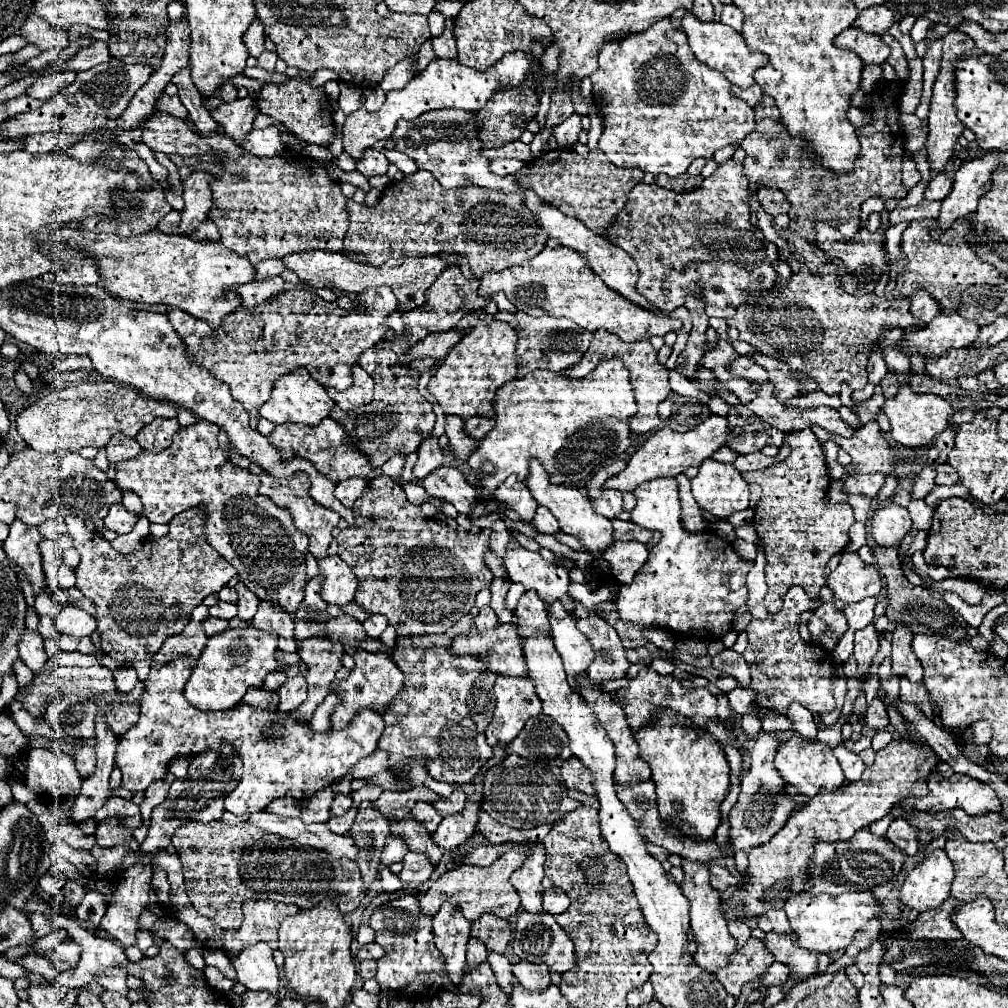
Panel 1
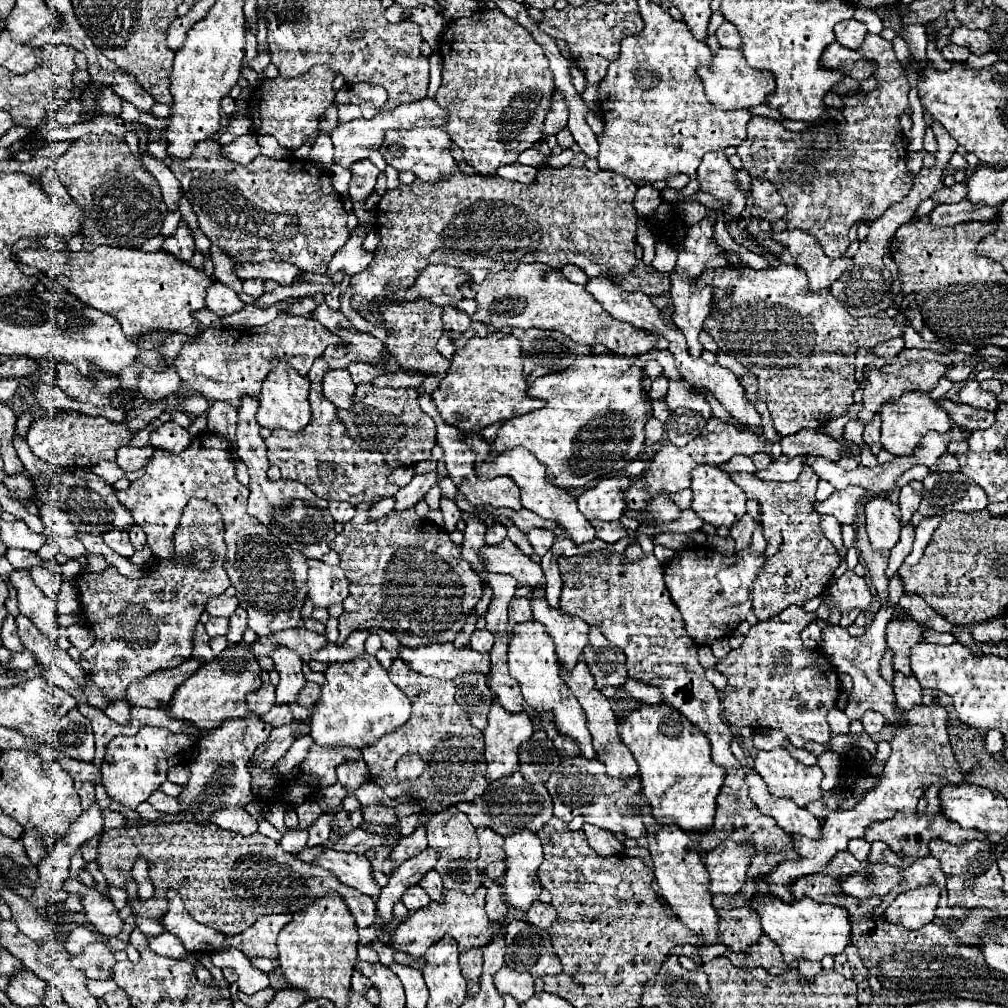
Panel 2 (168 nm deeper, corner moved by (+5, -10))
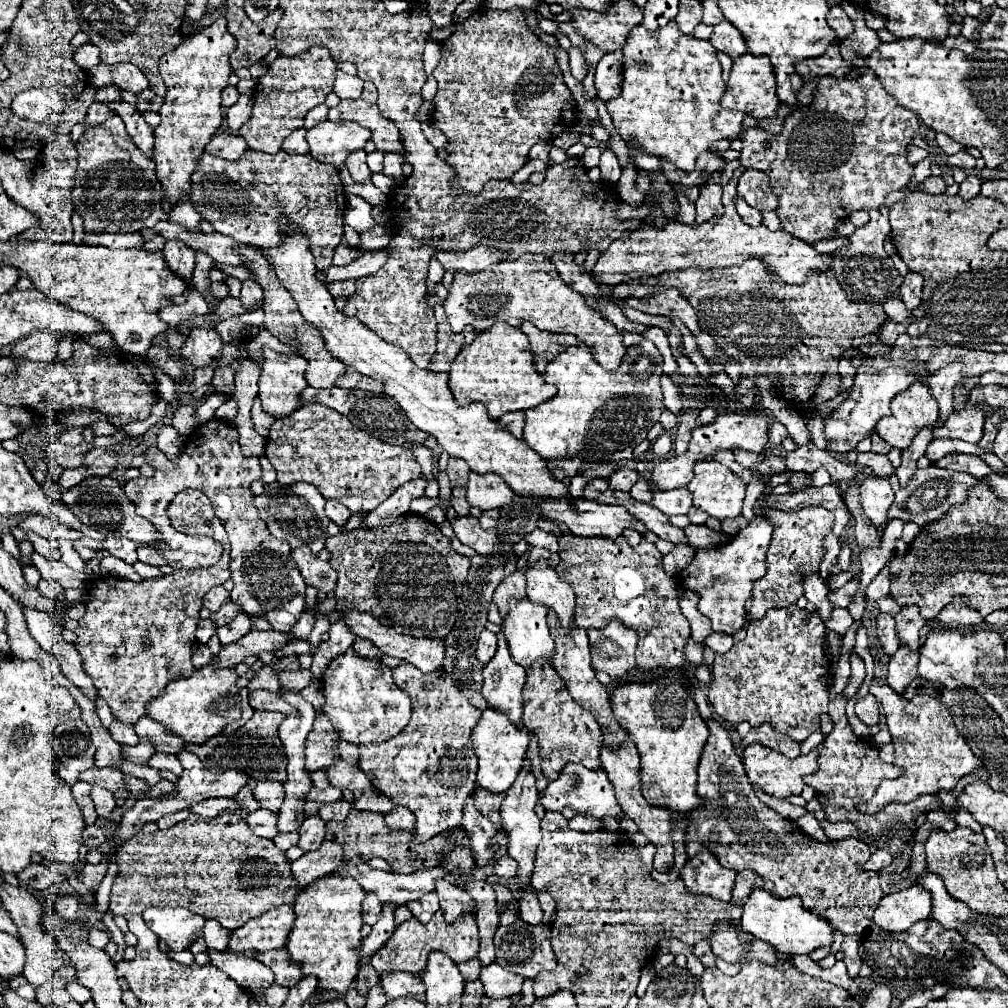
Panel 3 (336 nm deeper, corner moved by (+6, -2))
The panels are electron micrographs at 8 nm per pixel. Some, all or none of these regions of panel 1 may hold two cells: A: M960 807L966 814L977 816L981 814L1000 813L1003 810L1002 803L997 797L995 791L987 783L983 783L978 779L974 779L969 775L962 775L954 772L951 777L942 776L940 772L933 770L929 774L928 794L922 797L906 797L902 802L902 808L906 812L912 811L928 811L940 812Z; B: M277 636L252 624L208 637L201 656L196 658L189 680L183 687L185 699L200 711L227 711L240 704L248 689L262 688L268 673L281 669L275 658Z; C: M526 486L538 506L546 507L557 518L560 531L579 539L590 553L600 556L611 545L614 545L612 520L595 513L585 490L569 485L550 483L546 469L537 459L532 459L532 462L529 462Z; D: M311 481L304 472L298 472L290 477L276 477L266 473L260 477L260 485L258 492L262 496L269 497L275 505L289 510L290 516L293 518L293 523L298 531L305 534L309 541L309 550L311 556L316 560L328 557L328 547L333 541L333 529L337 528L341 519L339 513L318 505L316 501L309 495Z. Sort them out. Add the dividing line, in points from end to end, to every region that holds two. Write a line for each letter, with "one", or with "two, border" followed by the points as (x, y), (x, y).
A: one
B: one
C: one
D: one

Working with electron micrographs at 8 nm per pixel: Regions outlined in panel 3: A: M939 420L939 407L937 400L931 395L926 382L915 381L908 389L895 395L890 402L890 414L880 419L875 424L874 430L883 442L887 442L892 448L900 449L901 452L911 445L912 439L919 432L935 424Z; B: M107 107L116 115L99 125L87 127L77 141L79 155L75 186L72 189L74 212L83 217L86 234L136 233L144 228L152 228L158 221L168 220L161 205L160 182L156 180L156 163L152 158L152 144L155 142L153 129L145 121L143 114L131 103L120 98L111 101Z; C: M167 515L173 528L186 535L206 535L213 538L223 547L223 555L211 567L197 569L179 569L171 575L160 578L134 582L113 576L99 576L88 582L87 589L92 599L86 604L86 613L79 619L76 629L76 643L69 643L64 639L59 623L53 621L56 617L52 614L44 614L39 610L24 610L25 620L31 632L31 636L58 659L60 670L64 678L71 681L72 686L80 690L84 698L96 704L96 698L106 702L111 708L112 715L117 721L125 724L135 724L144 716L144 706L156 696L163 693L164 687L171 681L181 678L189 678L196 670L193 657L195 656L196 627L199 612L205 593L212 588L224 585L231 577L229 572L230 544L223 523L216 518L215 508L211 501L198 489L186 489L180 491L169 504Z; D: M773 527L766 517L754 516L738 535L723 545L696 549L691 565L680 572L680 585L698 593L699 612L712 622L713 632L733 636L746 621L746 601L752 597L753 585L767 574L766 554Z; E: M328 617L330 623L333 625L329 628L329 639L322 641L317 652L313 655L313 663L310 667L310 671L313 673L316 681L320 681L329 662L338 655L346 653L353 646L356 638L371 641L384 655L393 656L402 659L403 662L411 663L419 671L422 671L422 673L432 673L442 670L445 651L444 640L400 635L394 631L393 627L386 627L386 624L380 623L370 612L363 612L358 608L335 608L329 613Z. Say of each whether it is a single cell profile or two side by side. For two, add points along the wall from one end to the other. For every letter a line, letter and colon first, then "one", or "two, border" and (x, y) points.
A: one
B: two, border (116, 113), (123, 122), (131, 141), (146, 156), (151, 158)
C: two, border (75, 643), (82, 666), (86, 674), (93, 681), (98, 696)
D: one
E: two, border (332, 624), (340, 620), (356, 637)

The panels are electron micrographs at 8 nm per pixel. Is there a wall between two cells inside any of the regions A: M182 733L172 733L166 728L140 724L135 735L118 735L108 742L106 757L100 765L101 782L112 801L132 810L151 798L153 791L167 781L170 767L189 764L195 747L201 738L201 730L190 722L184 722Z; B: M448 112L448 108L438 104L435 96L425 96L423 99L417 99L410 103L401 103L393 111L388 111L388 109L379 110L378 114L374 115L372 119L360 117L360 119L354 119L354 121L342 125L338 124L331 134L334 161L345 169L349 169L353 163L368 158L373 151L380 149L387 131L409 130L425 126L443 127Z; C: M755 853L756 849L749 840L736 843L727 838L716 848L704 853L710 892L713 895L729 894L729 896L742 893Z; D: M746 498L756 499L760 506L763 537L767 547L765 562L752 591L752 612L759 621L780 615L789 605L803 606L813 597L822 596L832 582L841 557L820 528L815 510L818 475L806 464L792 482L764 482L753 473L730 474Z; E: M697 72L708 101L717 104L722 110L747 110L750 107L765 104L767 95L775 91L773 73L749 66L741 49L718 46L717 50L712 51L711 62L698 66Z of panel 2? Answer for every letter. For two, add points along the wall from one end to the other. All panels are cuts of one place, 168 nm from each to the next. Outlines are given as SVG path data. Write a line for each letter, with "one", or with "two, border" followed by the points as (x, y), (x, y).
A: one
B: one
C: one
D: one
E: one

